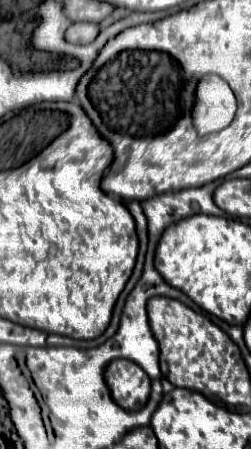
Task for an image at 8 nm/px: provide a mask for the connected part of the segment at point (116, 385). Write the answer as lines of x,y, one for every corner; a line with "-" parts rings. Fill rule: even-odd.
115,359
105,369
105,381
113,399
123,409
143,409
149,401
151,379
149,375
129,359

